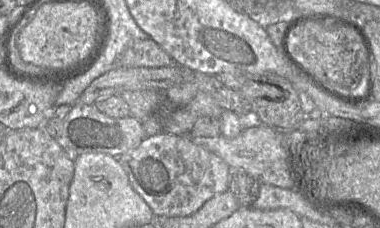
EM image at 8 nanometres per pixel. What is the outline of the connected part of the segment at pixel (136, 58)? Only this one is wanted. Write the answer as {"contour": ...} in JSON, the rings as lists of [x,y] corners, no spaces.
{"contour":[[[151,38],[135,42],[119,58],[122,67],[159,68],[172,64],[173,59]]]}

